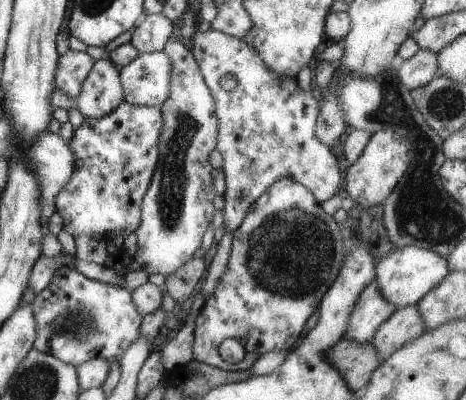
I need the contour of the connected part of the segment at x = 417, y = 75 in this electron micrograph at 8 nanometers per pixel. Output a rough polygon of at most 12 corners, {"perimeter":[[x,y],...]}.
{"perimeter":[[420,49],[403,62],[398,78],[408,90],[429,83],[438,53]]}

